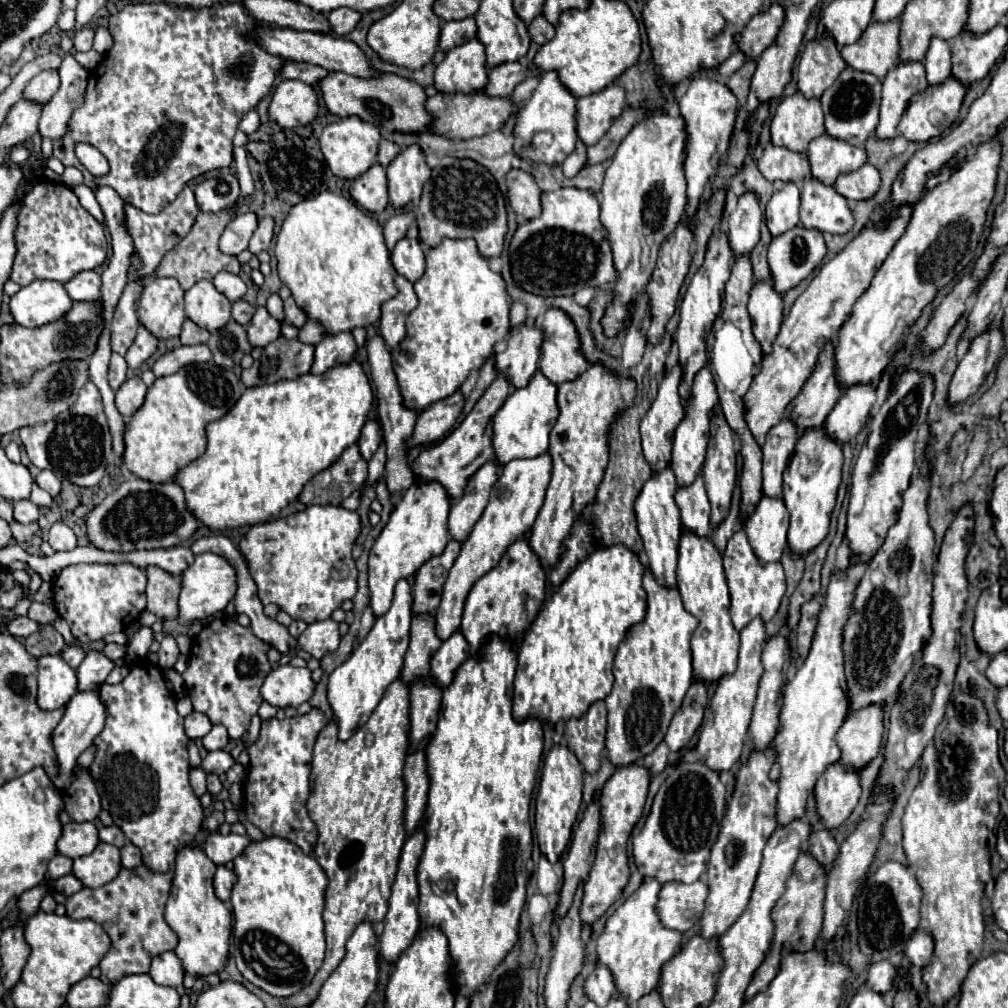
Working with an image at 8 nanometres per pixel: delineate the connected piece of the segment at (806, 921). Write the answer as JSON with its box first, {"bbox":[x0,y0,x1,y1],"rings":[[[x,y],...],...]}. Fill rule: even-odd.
{"bbox":[746,851,826,999],"rings":[[[808,851],[800,853],[798,859],[796,859],[792,877],[788,879],[786,891],[778,899],[776,907],[772,909],[772,919],[774,919],[774,925],[776,925],[772,945],[766,953],[764,963],[756,969],[754,979],[746,989],[746,999],[752,999],[752,995],[764,991],[764,987],[768,987],[768,983],[776,977],[776,971],[778,971],[780,957],[782,957],[784,949],[788,949],[788,951],[808,951],[816,945],[816,939],[818,939],[820,929],[822,929],[824,891],[826,891],[826,869]]]}

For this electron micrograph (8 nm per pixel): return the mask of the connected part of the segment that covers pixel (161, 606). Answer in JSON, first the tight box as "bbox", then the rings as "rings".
{"bbox":[146,567,180,619],"rings":[[[148,567],[146,577],[146,609],[158,619],[176,619],[176,599],[180,595],[180,581],[174,575],[162,571],[160,567]]]}

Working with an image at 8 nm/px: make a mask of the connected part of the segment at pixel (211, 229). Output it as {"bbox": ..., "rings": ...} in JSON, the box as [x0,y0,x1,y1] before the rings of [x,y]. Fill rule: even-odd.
{"bbox":[156,205,240,291],"rings":[[[234,205],[232,207],[226,207],[224,211],[216,213],[216,215],[204,215],[204,213],[198,213],[196,217],[196,223],[192,225],[190,233],[176,245],[172,247],[172,251],[168,251],[162,259],[162,263],[158,265],[156,269],[156,275],[160,277],[174,277],[178,279],[178,283],[182,285],[184,291],[188,291],[194,283],[206,279],[206,281],[212,281],[216,273],[220,271],[228,271],[228,273],[234,273],[238,275],[240,273],[240,263],[236,257],[232,255],[224,255],[220,249],[218,249],[218,239],[224,231],[224,225],[228,221],[232,221],[232,211],[234,211]]]}

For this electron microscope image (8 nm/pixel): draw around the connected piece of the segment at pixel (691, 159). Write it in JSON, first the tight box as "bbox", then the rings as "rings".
{"bbox":[678,75,738,225],"rings":[[[700,75],[690,81],[688,91],[680,97],[678,105],[680,105],[680,115],[686,123],[684,175],[686,175],[686,183],[688,183],[688,189],[686,189],[688,203],[686,203],[684,213],[686,213],[688,225],[690,225],[710,177],[716,175],[720,157],[728,151],[728,143],[730,143],[732,129],[734,129],[738,105],[736,105],[736,97],[732,95],[732,91],[726,85],[718,83],[712,77],[700,77]]]}

